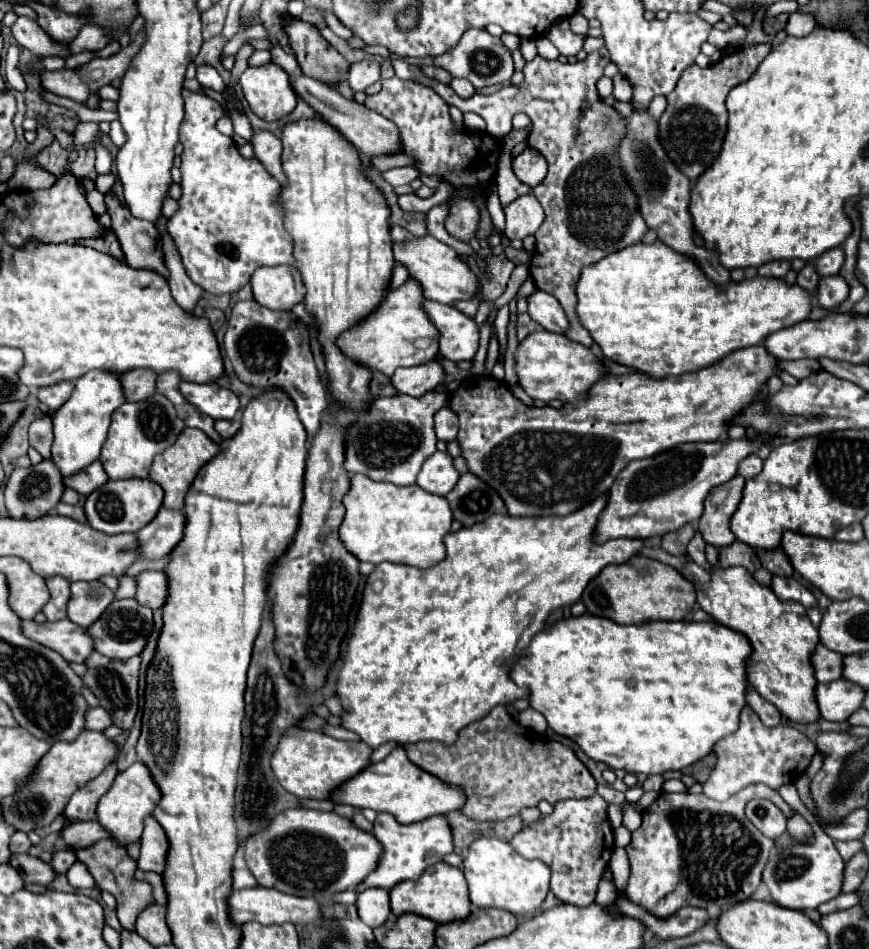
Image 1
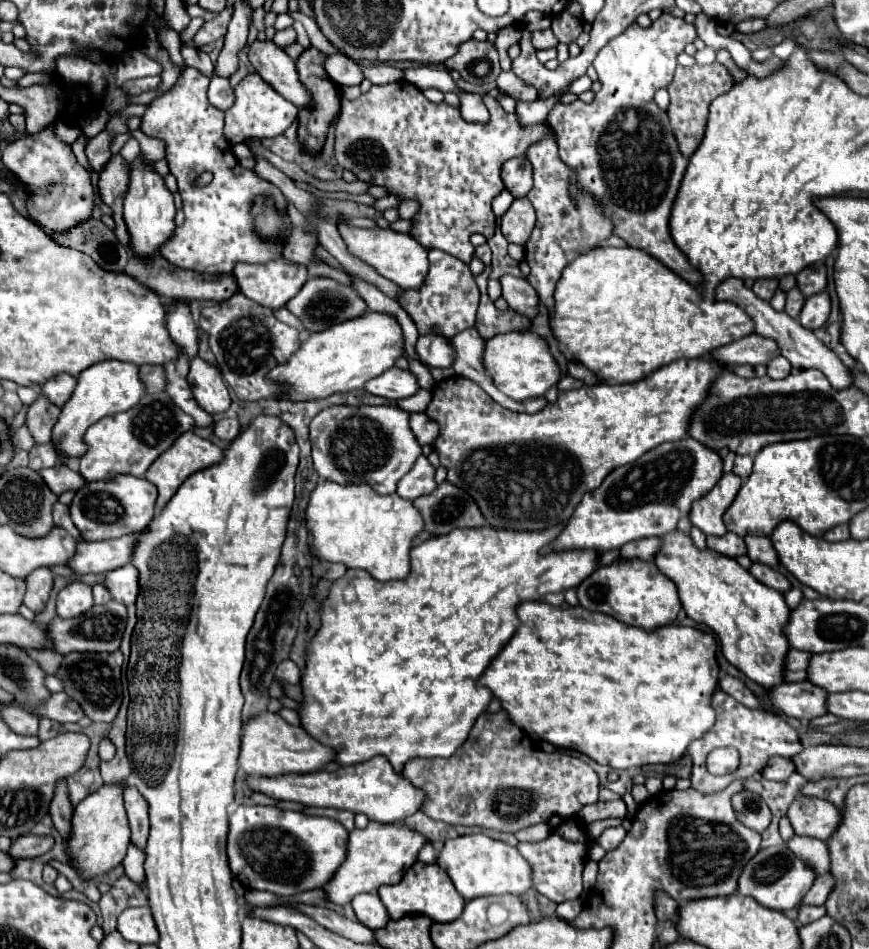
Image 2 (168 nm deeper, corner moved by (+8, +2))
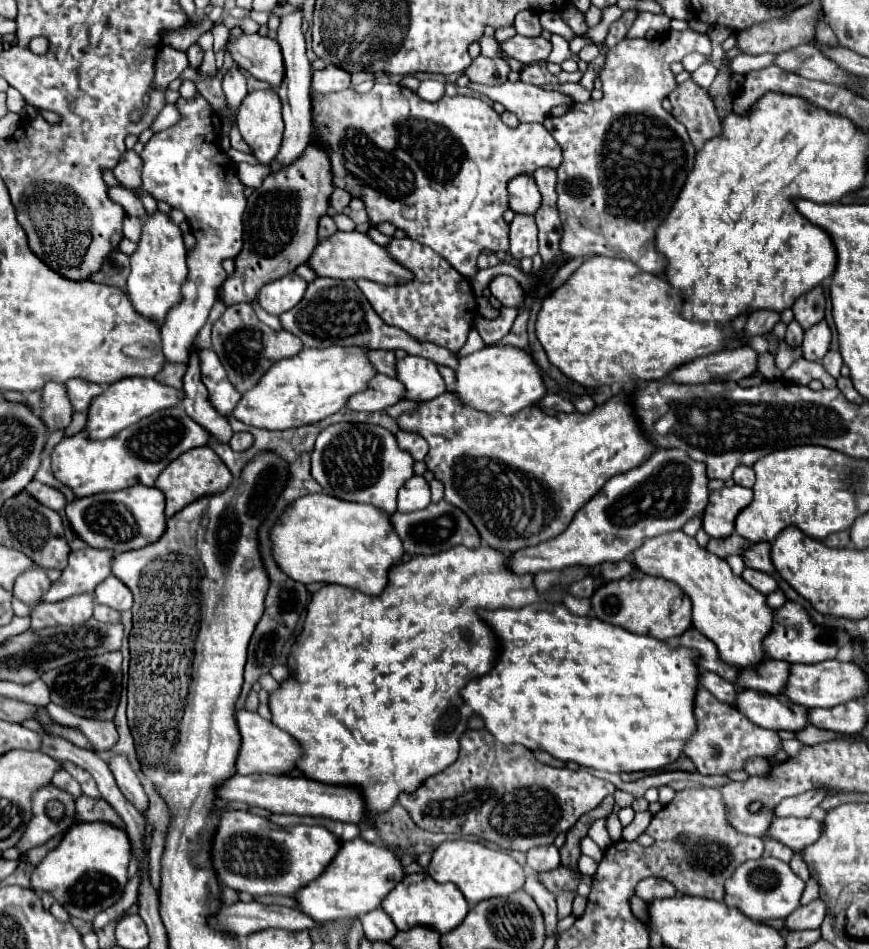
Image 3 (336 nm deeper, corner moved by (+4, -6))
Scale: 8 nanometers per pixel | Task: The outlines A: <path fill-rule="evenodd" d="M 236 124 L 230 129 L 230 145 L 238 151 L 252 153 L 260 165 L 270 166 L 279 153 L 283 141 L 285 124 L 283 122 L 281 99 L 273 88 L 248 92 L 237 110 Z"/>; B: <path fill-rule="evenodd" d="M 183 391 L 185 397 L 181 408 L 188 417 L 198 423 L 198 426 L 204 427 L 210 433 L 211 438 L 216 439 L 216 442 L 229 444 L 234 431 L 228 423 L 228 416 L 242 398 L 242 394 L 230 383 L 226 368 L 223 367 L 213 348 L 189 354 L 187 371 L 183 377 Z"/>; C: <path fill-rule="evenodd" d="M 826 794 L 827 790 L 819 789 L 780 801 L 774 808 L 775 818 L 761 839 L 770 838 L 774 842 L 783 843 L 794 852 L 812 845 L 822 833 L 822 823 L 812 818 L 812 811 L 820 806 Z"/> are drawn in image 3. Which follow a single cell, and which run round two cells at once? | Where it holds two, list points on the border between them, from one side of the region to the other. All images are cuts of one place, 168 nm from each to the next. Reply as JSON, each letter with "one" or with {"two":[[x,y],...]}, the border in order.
{"A":{"two":[[235,124],[241,138],[251,152]]},"B":{"two":[[198,353],[199,378],[208,393],[209,402],[219,412],[227,416]]},"C":{"two":[[810,816],[792,816],[775,818]]}}

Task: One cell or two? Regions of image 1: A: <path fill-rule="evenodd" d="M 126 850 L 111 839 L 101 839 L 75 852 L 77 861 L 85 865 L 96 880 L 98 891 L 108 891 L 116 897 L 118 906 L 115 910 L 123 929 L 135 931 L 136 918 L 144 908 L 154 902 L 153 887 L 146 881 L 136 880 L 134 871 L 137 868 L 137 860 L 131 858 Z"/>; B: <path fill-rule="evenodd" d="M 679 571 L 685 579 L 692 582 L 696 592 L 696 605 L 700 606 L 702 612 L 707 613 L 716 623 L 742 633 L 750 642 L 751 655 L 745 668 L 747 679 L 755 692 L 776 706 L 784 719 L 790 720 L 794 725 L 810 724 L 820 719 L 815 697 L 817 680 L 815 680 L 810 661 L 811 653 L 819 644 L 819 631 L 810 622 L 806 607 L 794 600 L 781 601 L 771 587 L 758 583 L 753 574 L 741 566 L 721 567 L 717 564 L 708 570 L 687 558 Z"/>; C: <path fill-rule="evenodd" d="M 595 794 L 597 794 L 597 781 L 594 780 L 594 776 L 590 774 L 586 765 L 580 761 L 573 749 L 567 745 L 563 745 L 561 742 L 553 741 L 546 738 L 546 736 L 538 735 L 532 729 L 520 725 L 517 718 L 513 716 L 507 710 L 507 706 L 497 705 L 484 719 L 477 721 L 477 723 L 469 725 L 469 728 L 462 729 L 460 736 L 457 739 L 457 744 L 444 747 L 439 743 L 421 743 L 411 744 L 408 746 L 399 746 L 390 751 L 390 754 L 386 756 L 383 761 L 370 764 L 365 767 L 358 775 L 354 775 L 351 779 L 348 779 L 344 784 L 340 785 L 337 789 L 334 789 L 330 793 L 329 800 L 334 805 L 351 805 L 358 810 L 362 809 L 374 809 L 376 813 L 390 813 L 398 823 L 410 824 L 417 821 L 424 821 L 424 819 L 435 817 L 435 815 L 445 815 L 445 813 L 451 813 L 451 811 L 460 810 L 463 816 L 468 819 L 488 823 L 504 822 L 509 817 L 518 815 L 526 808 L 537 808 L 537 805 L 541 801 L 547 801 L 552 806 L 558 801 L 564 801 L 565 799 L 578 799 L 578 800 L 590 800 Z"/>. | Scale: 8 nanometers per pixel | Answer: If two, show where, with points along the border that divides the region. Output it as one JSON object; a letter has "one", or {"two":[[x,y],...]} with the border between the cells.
{"A":"one","B":"one","C":{"two":[[404,747],[407,757],[415,765],[462,791],[460,809]]}}

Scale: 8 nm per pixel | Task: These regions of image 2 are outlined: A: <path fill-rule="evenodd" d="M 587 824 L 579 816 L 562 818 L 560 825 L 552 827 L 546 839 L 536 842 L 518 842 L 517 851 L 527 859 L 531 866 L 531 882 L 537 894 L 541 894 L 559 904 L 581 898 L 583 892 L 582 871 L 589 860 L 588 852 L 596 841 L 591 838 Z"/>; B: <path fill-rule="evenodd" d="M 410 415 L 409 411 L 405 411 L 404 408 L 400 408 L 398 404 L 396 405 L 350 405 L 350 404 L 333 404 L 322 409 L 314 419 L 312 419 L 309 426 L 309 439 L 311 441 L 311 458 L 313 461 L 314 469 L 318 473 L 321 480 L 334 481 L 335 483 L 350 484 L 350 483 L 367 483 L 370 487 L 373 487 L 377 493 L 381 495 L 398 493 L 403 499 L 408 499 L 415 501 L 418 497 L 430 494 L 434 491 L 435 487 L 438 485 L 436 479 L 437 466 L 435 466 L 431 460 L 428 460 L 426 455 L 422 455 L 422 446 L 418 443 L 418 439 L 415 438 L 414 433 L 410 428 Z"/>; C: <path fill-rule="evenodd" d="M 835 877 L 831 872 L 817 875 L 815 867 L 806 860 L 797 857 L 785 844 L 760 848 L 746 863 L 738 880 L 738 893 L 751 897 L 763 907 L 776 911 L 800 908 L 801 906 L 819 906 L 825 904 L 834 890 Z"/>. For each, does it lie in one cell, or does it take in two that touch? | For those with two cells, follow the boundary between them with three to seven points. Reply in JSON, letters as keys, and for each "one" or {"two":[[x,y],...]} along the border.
{"A":"one","B":{"two":[[421,454],[409,471],[397,483],[396,491]]},"C":{"two":[[819,876],[801,898],[803,905]]}}

